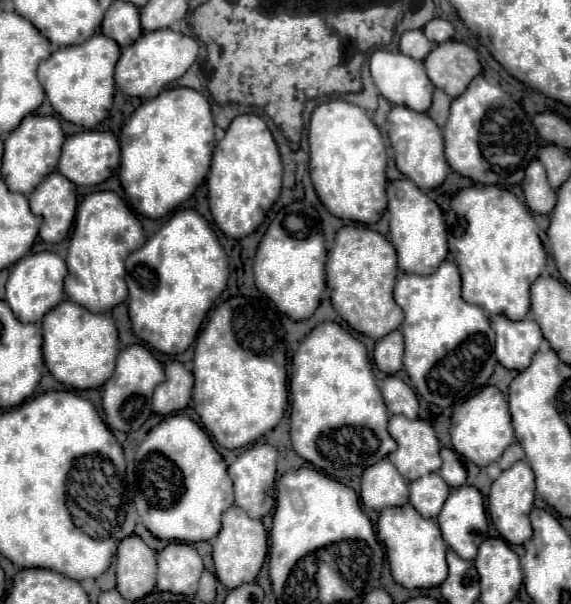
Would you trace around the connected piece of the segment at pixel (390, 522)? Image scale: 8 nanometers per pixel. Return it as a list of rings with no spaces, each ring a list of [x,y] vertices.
[[[411,504],[399,508],[385,508],[377,522],[377,536],[387,548],[391,574],[397,584],[405,588],[433,588],[447,576],[447,546],[435,520],[423,518]]]

